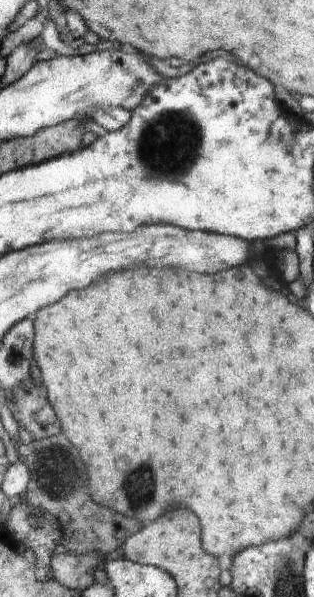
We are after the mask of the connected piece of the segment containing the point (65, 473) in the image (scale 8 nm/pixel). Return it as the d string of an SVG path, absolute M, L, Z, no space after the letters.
M66 435L33 440L26 447L20 447L19 461L26 465L30 475L30 484L26 495L28 502L35 508L51 513L64 527L72 527L74 533L66 533L62 543L76 555L98 553L100 557L112 553L120 547L134 533L138 533L144 523L120 515L113 509L106 508L104 504L96 503L89 494L89 475L86 467L82 465L78 451L74 445L68 443Z

